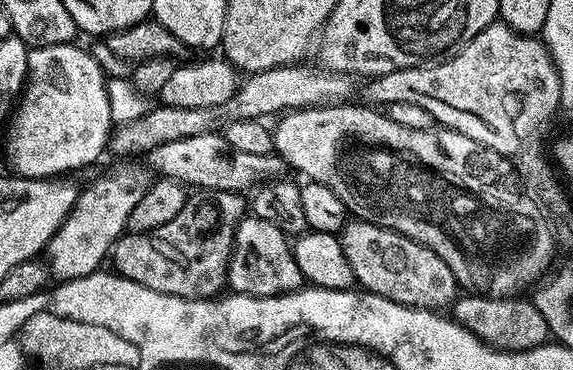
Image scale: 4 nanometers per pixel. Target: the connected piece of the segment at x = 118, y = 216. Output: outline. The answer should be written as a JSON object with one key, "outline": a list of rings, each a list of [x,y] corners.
{"outline":[[[130,162],[127,168],[114,168],[110,172],[110,176],[102,176],[99,180],[94,180],[85,189],[84,187],[78,193],[78,201],[74,203],[74,209],[66,215],[65,222],[58,227],[56,234],[50,239],[48,245],[48,253],[50,252],[50,260],[48,259],[48,267],[51,277],[55,281],[65,282],[75,280],[76,278],[84,278],[88,274],[99,271],[103,267],[102,259],[111,255],[113,246],[117,240],[127,231],[126,223],[132,214],[132,210],[136,207],[136,202],[140,202],[140,198],[144,198],[144,194],[151,186],[152,176],[145,167],[137,168],[137,163]]]}

